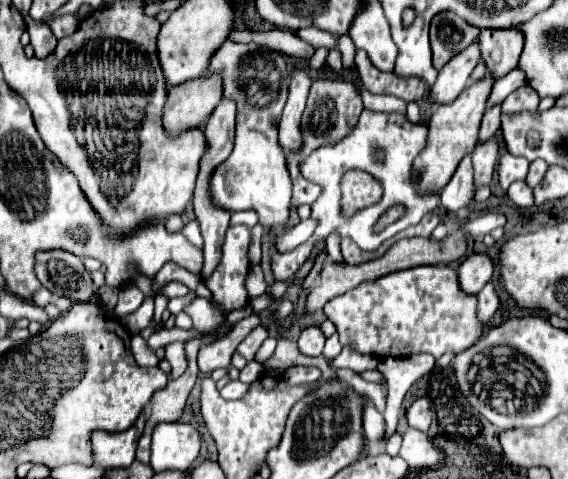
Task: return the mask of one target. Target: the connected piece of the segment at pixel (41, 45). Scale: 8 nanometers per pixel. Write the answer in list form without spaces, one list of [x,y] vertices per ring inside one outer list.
[[[27,16],[25,20],[27,20],[27,32],[31,34],[31,46],[35,50],[35,56],[37,58],[45,58],[47,54],[51,54],[55,50],[57,38],[49,30],[49,26],[33,20],[31,16]]]

